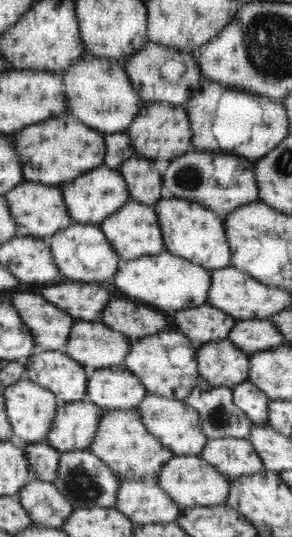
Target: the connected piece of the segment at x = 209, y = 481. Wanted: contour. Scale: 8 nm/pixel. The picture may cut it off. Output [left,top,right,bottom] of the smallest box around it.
[154,456,231,510]

